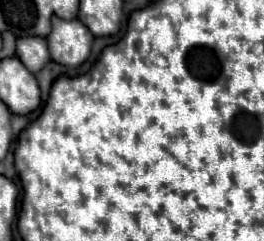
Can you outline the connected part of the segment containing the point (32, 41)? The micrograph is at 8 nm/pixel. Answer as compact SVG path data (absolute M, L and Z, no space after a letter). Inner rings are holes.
M27 36L17 40L17 58L31 70L33 74L39 72L49 62L47 42L41 36Z

